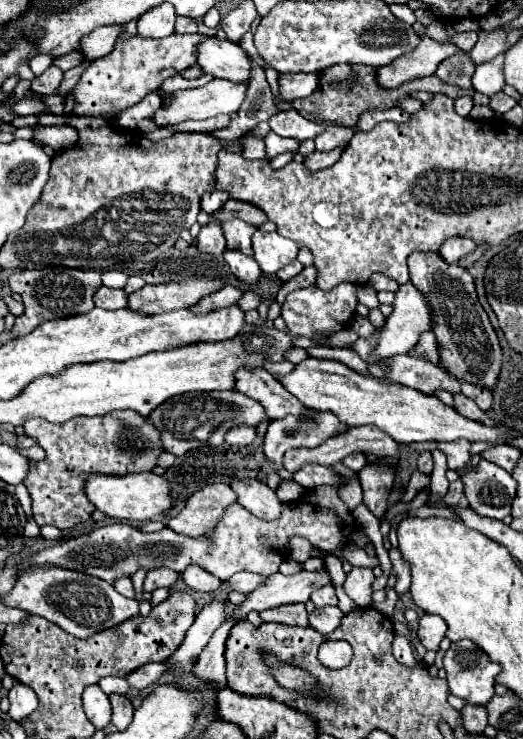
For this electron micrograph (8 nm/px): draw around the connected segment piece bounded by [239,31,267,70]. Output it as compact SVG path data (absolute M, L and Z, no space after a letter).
M248 31L244 37L242 37L241 42L239 44L244 51L250 55L250 57L255 61L263 70L267 68L267 63L264 59L259 55L257 49L254 46L253 42L253 33Z

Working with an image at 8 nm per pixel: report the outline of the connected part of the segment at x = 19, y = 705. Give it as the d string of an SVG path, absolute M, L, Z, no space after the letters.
M16 683L10 693L8 693L8 699L10 699L10 719L12 721L18 721L18 723L24 723L38 707L38 697L36 693L28 687L28 685L22 685L22 683Z

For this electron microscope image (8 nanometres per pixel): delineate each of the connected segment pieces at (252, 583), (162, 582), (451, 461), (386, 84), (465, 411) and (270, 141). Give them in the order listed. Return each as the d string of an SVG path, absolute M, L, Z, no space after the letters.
M242 571L242 573L236 573L236 575L232 575L232 579L230 579L230 587L232 587L234 591L250 593L250 591L254 591L256 587L264 585L264 581L268 581L268 579L266 579L266 577L262 577L262 575L256 575L256 573Z
M152 569L146 575L144 591L154 591L158 587L172 587L176 583L176 579L178 579L178 573L172 569Z
M438 441L436 449L440 449L448 459L448 469L460 469L470 463L470 441Z
M424 35L420 45L414 51L398 57L396 61L392 61L386 67L376 69L376 81L380 81L382 89L394 89L412 79L428 77L436 71L440 61L444 61L446 57L450 57L458 51L460 49L452 43L438 43Z
M454 395L454 403L456 403L456 411L472 421L484 421L486 425L494 425L494 419L490 419L484 411L480 411L468 397L464 395Z
M270 131L268 137L264 137L264 143L266 143L266 149L268 149L268 159L272 159L272 157L276 157L280 153L286 153L286 151L298 151L298 147L300 147L300 141L282 139L274 131Z

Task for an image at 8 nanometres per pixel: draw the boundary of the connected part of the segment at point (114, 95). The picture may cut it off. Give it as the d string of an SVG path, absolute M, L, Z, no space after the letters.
M122 27L114 51L106 57L100 57L90 63L90 67L82 73L80 83L74 87L74 113L78 115L90 115L98 117L102 113L120 113L132 105L136 105L140 99L144 99L148 93L162 87L164 79L182 73L184 69L196 65L196 45L204 41L202 33L194 35L178 35L172 33L164 39L144 39L138 33L124 39L122 35L126 29Z

